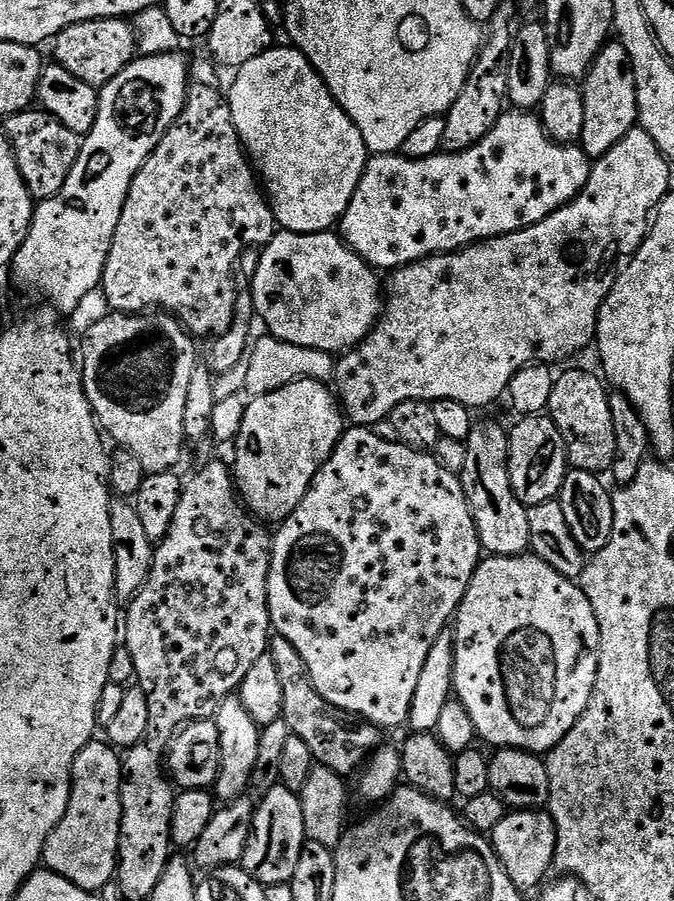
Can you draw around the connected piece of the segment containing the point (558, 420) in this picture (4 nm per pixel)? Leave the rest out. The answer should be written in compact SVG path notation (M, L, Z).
M592 372L559 373L554 382L554 390L550 390L546 412L566 442L569 465L573 469L604 474L611 469L616 457L616 435L614 418L610 418L610 392L605 381L597 376Z

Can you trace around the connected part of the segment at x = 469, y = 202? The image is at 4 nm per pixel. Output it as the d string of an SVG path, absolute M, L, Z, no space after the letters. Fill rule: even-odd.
M508 110L498 118L494 130L490 130L490 134L486 134L486 138L482 138L482 142L470 146L465 152L441 151L437 155L421 160L411 160L410 157L403 154L373 155L364 168L362 178L354 190L354 198L350 198L350 206L346 206L346 214L340 220L338 228L342 233L344 243L350 245L373 269L395 270L404 268L407 264L424 260L428 256L436 256L439 252L456 252L459 248L468 248L471 244L480 244L483 240L489 240L495 236L505 236L511 232L534 226L538 222L542 222L550 212L555 212L558 206L570 203L584 189L591 173L592 164L583 148L571 144L560 144L559 141L552 139L535 111Z

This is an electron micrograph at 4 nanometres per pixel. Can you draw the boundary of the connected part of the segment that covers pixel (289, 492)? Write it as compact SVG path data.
M295 380L270 394L249 399L240 433L234 441L234 479L243 503L264 522L282 522L294 514L302 498L306 498L318 470L331 458L345 431L346 417L333 389L319 380Z

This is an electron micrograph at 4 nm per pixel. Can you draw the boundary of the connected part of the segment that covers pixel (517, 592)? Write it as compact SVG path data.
M535 554L481 559L454 617L455 699L466 706L477 737L493 749L521 748L547 754L566 738L586 710L600 665L598 618L575 579L558 574Z

